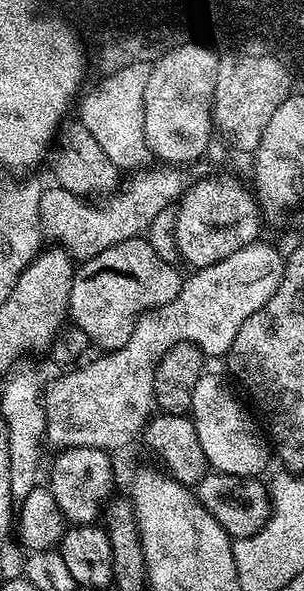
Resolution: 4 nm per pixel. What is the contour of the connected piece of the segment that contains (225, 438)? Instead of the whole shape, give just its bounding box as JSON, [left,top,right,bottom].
[191,373,271,477]

